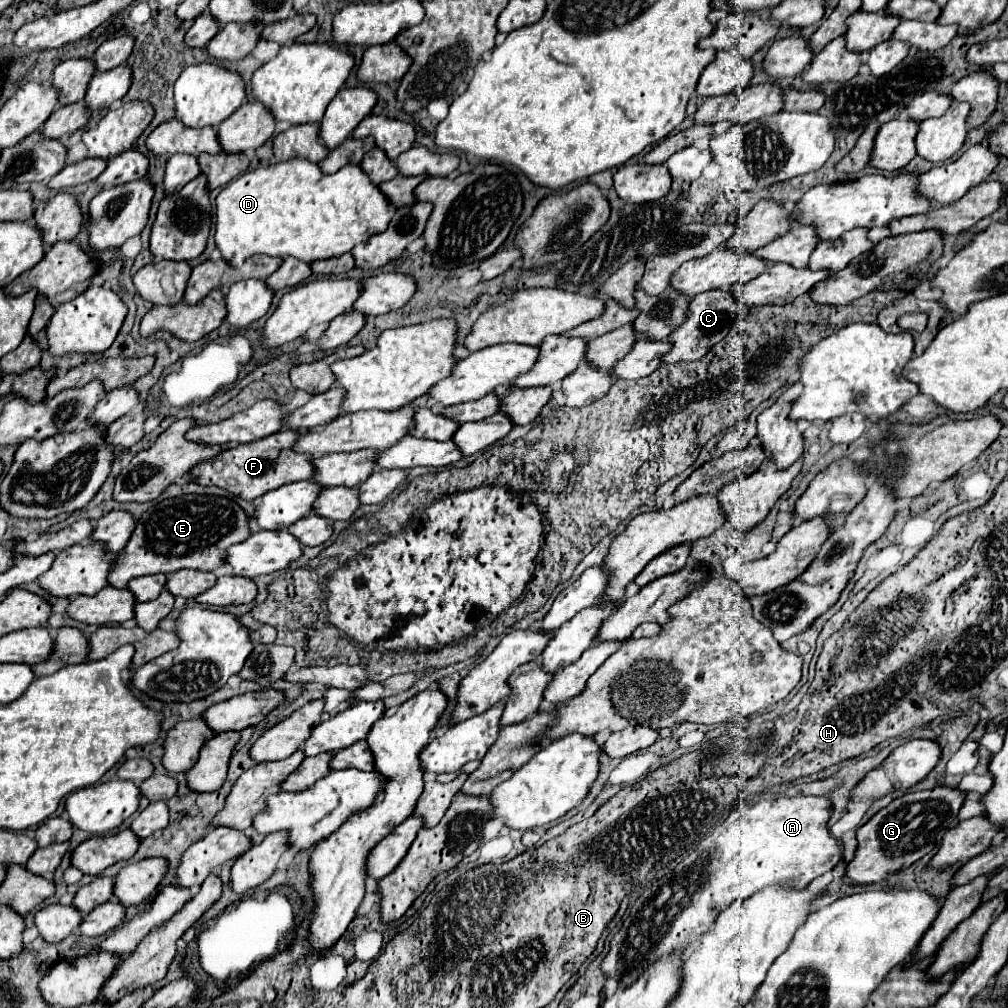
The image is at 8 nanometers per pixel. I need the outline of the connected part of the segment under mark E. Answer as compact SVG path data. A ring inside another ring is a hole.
M182 495L152 505L136 521L130 541L114 559L108 573L108 585L124 589L134 577L172 573L180 569L214 571L222 565L222 555L234 543L250 535L246 513L228 497L216 495Z

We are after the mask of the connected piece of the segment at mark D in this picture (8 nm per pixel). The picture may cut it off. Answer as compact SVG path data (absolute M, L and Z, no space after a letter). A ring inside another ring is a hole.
M294 157L276 165L246 171L228 183L228 187L216 197L216 245L222 251L222 257L234 267L240 267L242 261L256 253L266 253L272 257L292 255L312 263L352 251L354 245L366 241L372 233L386 231L394 213L396 207L390 205L386 195L370 181L360 165L350 163L340 171L326 175L318 163L304 157Z

